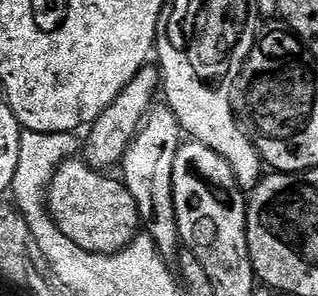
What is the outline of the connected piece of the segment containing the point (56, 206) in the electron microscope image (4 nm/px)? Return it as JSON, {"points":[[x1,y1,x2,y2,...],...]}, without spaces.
{"points":[[83,158,62,161,49,184,47,209,67,239,86,251,114,255,141,231,138,206,123,179,91,168]]}

